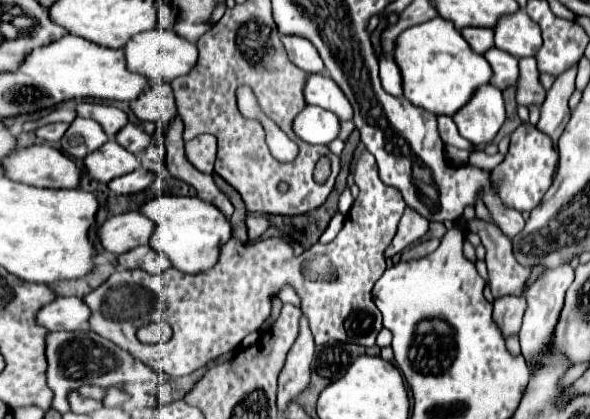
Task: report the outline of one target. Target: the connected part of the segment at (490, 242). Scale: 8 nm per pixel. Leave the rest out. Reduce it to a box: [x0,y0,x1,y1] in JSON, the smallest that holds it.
[464,220,530,298]

